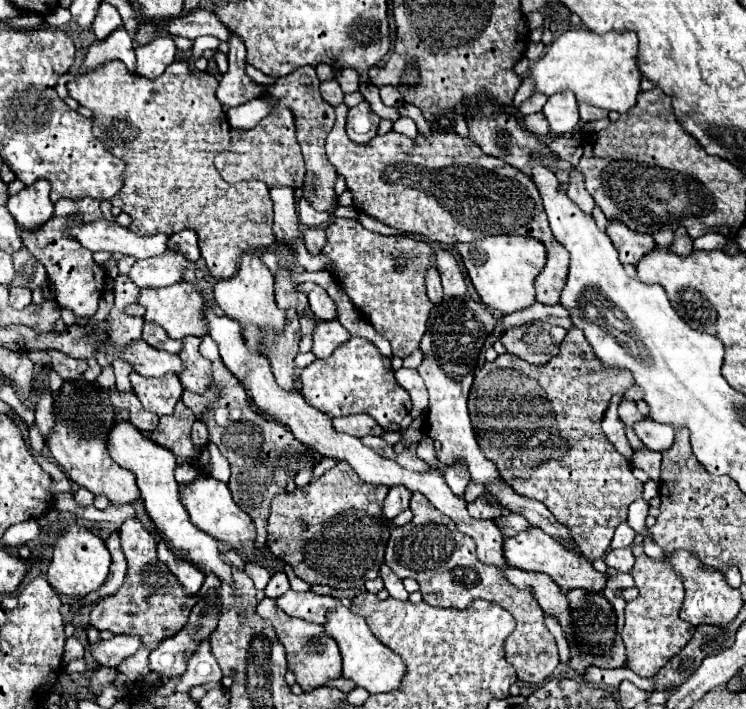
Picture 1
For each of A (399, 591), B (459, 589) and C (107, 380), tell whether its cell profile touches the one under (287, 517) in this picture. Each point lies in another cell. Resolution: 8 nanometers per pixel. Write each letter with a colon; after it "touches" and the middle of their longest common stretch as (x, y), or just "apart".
A: touches (379, 569)
B: touches (386, 544)
C: apart

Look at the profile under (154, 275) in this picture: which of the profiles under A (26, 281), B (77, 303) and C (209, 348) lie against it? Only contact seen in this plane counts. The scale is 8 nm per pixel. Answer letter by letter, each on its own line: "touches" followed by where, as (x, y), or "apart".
A: apart
B: apart
C: apart

